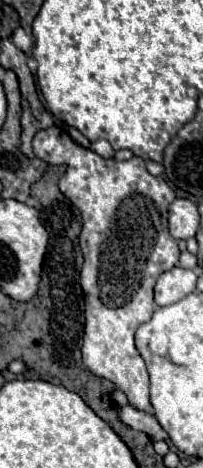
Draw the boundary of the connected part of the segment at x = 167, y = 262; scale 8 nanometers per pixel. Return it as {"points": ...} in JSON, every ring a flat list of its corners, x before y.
{"points":[[56,126,42,130,34,136,32,142,34,156,48,164,68,164,64,178,60,178,60,192,80,210,82,214,82,234,80,246,84,254,84,266,80,272,80,286,86,294,86,310,84,310,84,338,82,338,82,360,90,372,110,380,116,388,120,388,130,406,142,412,150,412,150,380,148,370,134,346,136,328,152,318,154,312,154,284,162,272,172,270,178,264,180,250,176,240,168,234,168,206,176,198,174,190,160,178,152,176,146,170,142,158,130,158,126,162,118,162,114,158,100,158,96,152,78,146,66,130]]}

